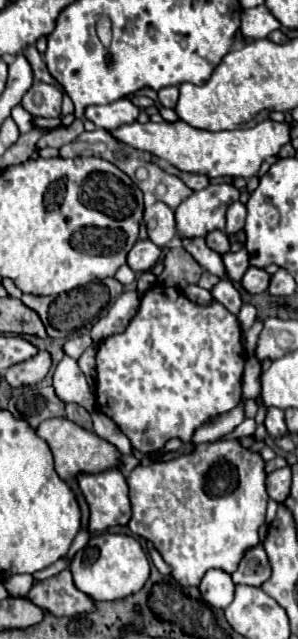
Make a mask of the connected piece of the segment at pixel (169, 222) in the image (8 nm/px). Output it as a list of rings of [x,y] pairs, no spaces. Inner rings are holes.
[[[155,202],[153,206],[145,208],[145,224],[149,238],[163,248],[167,242],[171,242],[177,234],[175,226],[175,212],[165,202]]]

